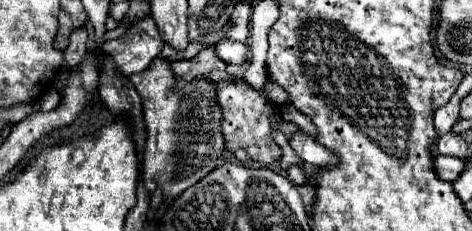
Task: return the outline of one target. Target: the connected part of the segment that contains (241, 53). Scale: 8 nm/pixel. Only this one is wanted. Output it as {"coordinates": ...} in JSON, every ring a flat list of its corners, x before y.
{"coordinates":[[221,39,217,45,217,55,231,65,243,65,249,61,249,45,241,41,231,41,231,39]]}

